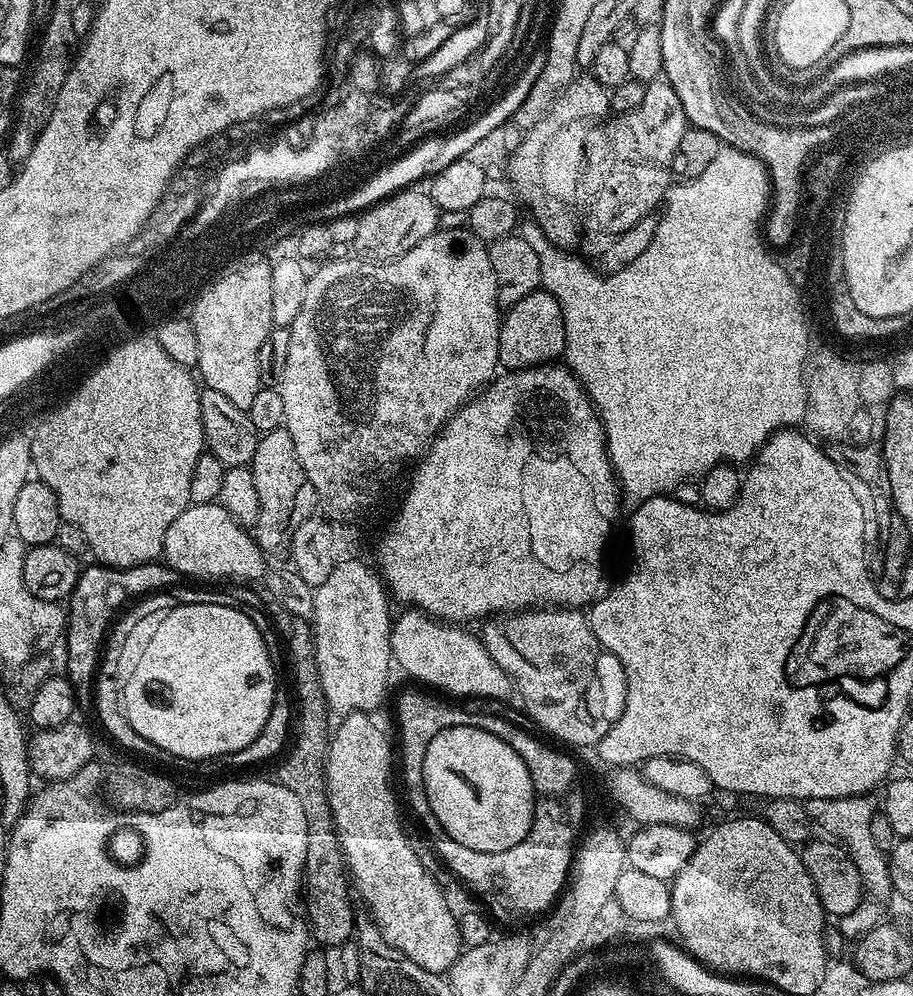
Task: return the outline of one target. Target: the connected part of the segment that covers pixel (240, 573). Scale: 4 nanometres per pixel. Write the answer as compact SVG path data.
M219 502L215 504L194 504L189 503L186 510L182 510L182 514L178 514L178 518L174 518L174 522L170 522L170 530L166 530L166 542L164 543L164 551L162 553L163 563L168 563L170 567L176 572L181 572L184 576L192 582L212 582L208 580L258 580L263 581L266 575L266 565L264 566L264 560L266 561L266 553L256 543L253 533L249 531L247 527L244 527L239 521L231 515Z

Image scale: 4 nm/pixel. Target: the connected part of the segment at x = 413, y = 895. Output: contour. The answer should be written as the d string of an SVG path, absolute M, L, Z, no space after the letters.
M352 712L345 715L340 725L335 725L334 731L330 736L328 745L328 765L324 767L324 779L328 781L328 801L330 802L330 810L332 811L332 821L336 827L336 837L340 846L346 846L348 852L344 856L350 856L350 863L346 865L346 872L350 877L351 887L354 889L355 895L364 899L364 904L368 907L367 915L371 917L373 923L376 924L382 938L386 943L393 947L394 950L401 951L406 958L410 958L411 962L416 962L418 966L422 966L424 970L447 973L451 969L452 963L460 957L462 945L460 942L460 931L456 925L454 914L450 914L450 910L446 907L446 898L442 894L442 890L438 886L438 882L432 877L431 871L426 867L425 861L415 856L414 850L408 844L409 833L400 825L400 812L396 809L396 792L392 789L392 764L394 768L394 748L388 745L388 740L384 737L384 732L371 720L373 718L368 712Z

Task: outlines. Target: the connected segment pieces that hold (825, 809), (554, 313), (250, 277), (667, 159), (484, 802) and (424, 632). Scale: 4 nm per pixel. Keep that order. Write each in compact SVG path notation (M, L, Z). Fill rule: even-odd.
M875 795L848 796L842 799L812 799L805 803L808 817L827 837L847 846L848 856L858 866L859 876L863 878L865 894L858 908L850 914L839 917L840 932L844 936L859 938L870 929L875 928L885 919L885 912L894 900L893 883L890 882L890 872L887 855L874 842L870 833L870 822L873 821L879 809L879 801Z
M537 290L526 294L522 302L514 302L503 313L500 321L498 354L501 365L508 370L539 368L541 364L559 361L564 356L566 330L562 322L562 306L554 294Z
M264 258L235 267L220 284L208 289L196 308L198 369L203 387L218 390L234 406L248 409L261 388L258 354L274 327L270 314L271 263Z
M661 78L646 87L642 106L621 112L604 120L588 131L580 131L580 140L586 140L584 151L584 188L600 192L600 208L612 216L612 238L630 230L640 219L653 215L661 207L673 183L672 163L678 154L682 134L690 127L682 102L674 94L674 86Z
M461 724L430 738L430 746L426 746L424 789L442 830L471 852L501 852L518 846L530 830L538 799L526 762L502 738Z
M404 610L391 623L395 663L406 675L429 684L424 685L429 689L441 688L452 696L485 696L488 700L504 700L513 695L514 685L506 670L490 658L483 639L467 632L467 627L441 622L419 610Z

